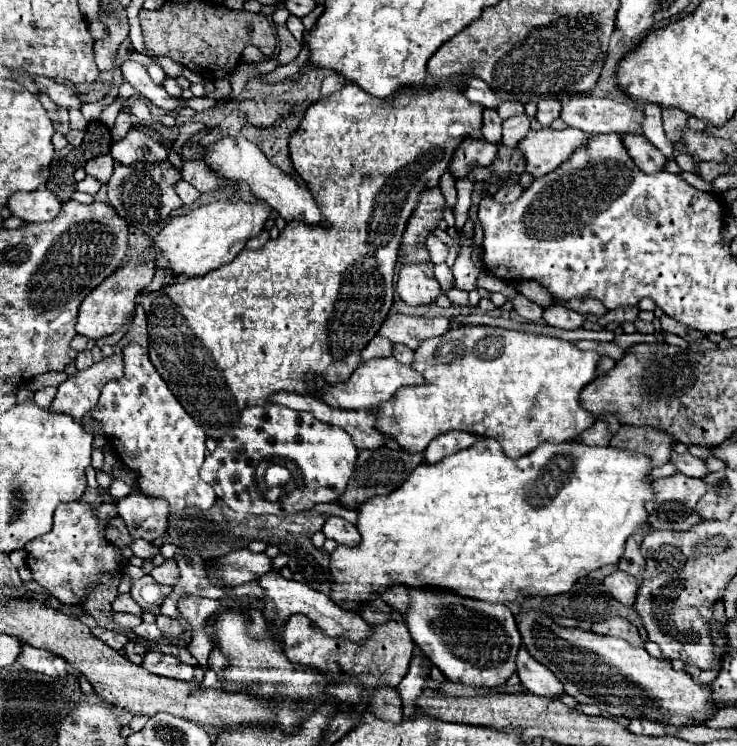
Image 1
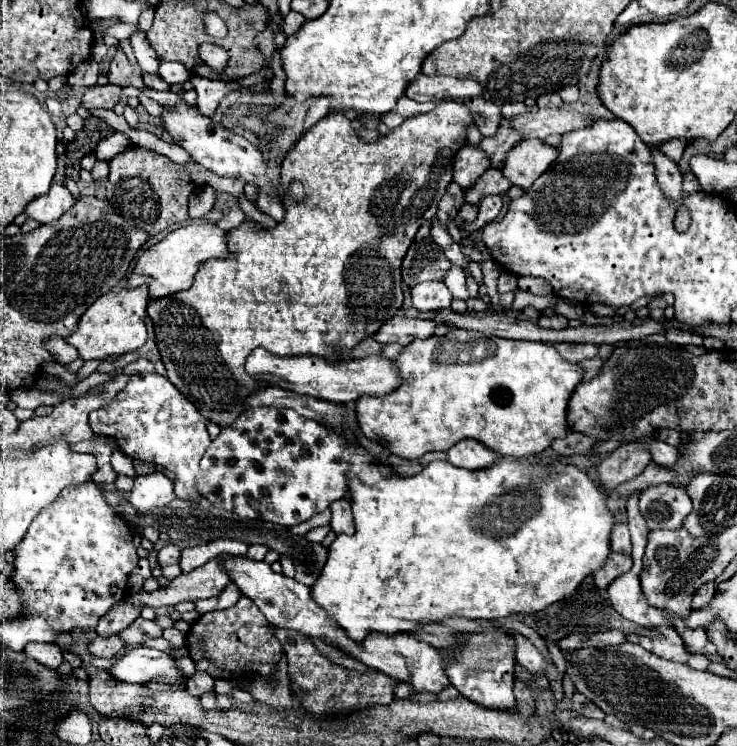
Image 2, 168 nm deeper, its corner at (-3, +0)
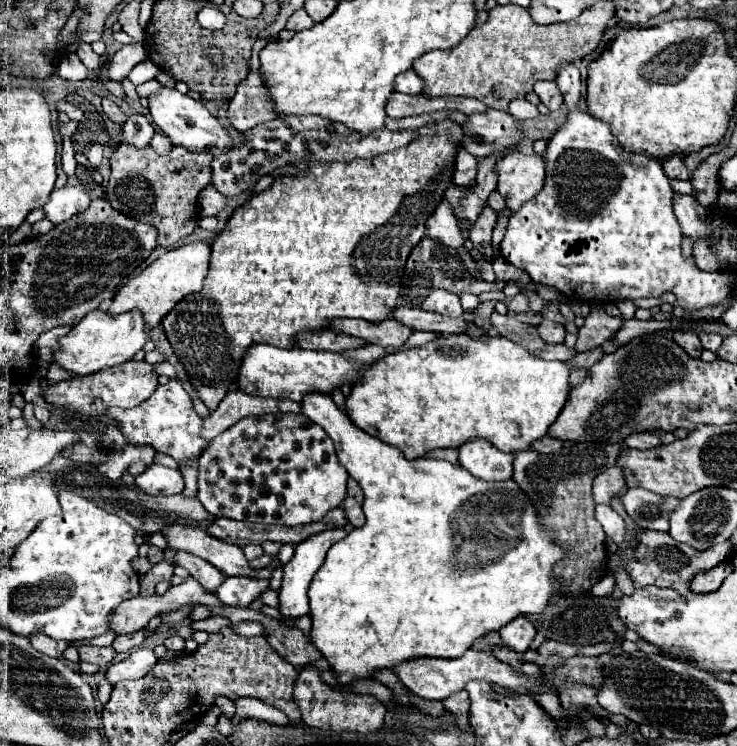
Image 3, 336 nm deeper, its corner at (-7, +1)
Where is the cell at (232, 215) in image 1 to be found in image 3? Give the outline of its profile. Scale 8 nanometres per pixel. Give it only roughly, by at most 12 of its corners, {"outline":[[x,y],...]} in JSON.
{"outline":[[184,244],[132,278],[108,314],[138,310],[148,328],[208,272],[210,246]]}

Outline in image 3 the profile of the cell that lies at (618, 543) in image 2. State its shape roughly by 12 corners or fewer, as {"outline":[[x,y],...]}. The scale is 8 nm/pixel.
{"outline":[[596,506],[596,520],[616,544],[624,540],[624,520],[610,506]]}

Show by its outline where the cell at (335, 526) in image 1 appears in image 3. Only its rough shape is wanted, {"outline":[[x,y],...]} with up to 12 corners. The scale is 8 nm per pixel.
{"outline":[[348,480],[348,496],[342,508],[352,526],[364,524],[362,488]]}

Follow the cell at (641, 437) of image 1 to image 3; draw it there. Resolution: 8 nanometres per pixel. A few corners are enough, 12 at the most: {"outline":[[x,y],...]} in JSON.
{"outline":[[612,466],[594,478],[592,498],[610,504],[626,488],[622,470]]}

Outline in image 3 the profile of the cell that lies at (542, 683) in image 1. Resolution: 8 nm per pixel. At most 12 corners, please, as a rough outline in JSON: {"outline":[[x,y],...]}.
{"outline":[[524,616],[500,630],[502,642],[516,652],[526,652],[536,636]]}

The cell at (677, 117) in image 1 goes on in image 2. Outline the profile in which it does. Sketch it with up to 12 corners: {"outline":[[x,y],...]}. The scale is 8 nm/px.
{"outline":[[666,141],[660,151],[678,163],[686,147],[684,141]]}

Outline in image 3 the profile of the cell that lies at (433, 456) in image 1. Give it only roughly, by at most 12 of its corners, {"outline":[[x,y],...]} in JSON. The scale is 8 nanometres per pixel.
{"outline":[[466,442],[460,464],[480,480],[510,480],[514,454]]}

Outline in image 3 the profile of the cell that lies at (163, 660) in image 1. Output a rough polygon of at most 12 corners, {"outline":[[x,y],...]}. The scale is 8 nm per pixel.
{"outline":[[136,648],[106,670],[106,680],[144,678],[158,662],[150,648]]}

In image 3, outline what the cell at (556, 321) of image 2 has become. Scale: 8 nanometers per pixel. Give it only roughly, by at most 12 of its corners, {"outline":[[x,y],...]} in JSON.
{"outline":[[542,320],[536,330],[548,344],[560,344],[564,326]]}

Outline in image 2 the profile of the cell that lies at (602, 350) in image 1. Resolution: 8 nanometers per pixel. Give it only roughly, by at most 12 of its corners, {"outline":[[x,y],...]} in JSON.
{"outline":[[556,343],[554,347],[570,361],[592,359],[598,345]]}

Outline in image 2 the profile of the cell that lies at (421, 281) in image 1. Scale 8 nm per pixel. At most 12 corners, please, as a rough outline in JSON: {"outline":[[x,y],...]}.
{"outline":[[442,281],[410,289],[418,311],[450,307],[452,295]]}

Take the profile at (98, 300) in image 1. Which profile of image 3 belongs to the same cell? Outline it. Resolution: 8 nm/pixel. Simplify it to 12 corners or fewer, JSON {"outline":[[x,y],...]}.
{"outline":[[94,310],[58,338],[74,376],[132,360],[148,332],[136,310]]}

